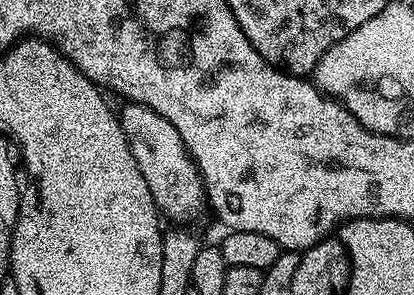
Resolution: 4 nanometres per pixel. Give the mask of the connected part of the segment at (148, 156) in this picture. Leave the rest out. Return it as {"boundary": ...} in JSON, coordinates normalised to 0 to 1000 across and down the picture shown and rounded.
{"boundary":[[[302,346],[297,359],[300,366],[287,366],[285,376],[295,451],[304,451],[314,519],[324,519],[324,546],[333,546],[333,573],[343,573],[343,600],[353,600],[353,627],[362,627],[362,654],[377,685],[379,715],[389,732],[406,739],[408,729],[411,739],[425,742],[415,749],[435,763],[452,759],[457,753],[452,742],[478,739],[483,712],[495,712],[498,702],[493,620],[483,607],[483,580],[473,566],[473,549],[444,502],[440,464],[430,464],[430,437],[420,437],[420,424],[411,424],[411,410],[401,410],[401,397],[391,397],[379,376],[353,356]]]}

